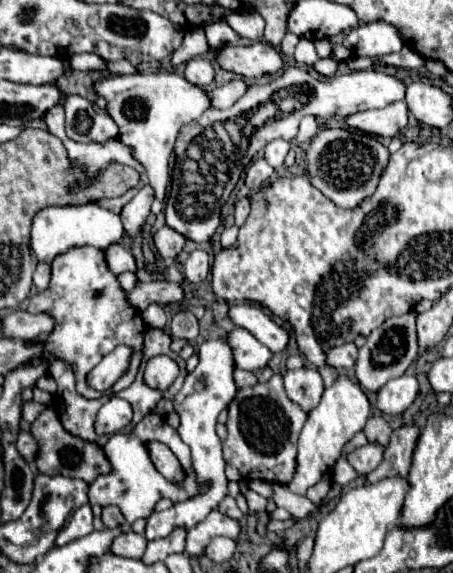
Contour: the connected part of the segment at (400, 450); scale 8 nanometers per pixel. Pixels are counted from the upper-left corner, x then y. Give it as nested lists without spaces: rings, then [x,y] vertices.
[[[413,424],[393,430],[391,442],[387,444],[387,450],[385,450],[385,458],[371,474],[367,474],[367,484],[375,484],[377,480],[397,476],[397,474],[405,476],[411,468],[419,432],[421,432],[419,426],[413,426]]]

